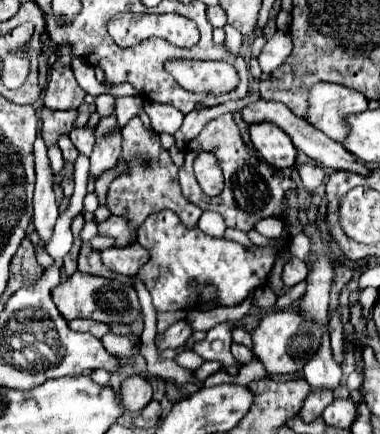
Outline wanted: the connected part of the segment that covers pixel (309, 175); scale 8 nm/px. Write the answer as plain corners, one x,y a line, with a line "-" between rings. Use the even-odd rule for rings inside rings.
315,162
297,164
295,170
297,170
297,176
299,176
301,184
303,184
309,192
313,192
313,190
323,182
323,178
325,178
323,166
319,166
319,164
315,164

